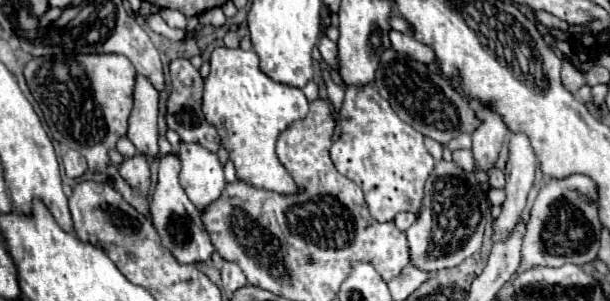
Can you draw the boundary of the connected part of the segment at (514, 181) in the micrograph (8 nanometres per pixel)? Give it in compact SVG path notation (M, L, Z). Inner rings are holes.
M511 133L509 159L505 165L507 199L503 203L501 215L493 221L493 241L507 239L507 231L511 231L511 227L515 227L519 221L521 211L525 209L527 193L535 179L535 167L537 155L529 143L529 137L525 133Z

